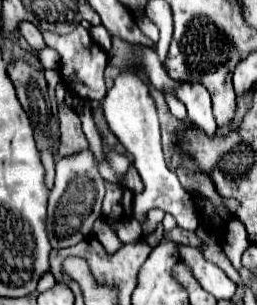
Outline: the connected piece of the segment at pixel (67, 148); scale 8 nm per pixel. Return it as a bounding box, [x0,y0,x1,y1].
[58,102,88,156]

